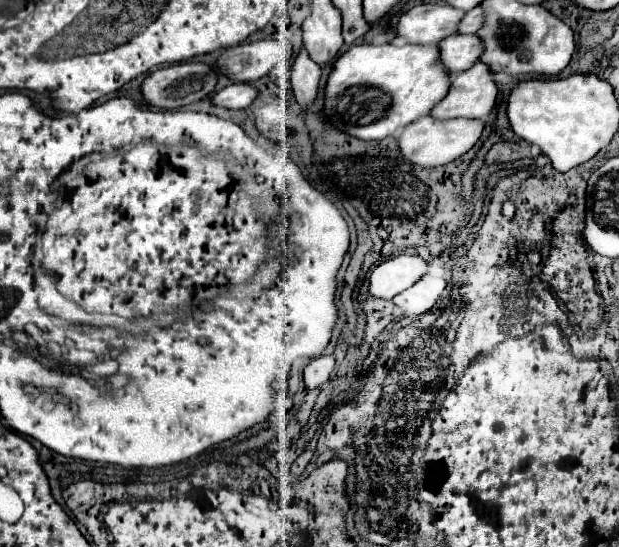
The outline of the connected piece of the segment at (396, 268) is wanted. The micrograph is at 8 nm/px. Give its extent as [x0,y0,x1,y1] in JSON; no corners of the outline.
[367,256,427,300]

